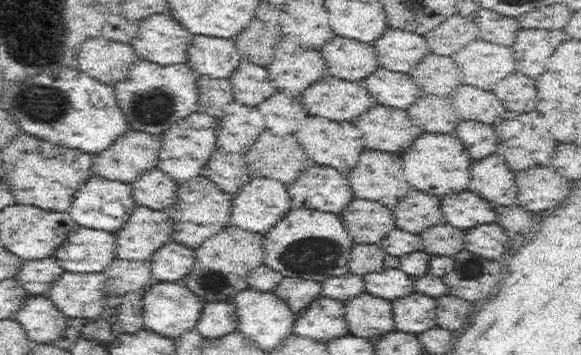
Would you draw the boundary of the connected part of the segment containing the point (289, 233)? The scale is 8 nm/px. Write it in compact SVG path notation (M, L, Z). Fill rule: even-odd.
M302 208L291 209L289 213L280 225L276 225L276 229L270 229L266 235L266 264L283 277L314 280L322 284L332 277L348 274L355 243L340 217Z

